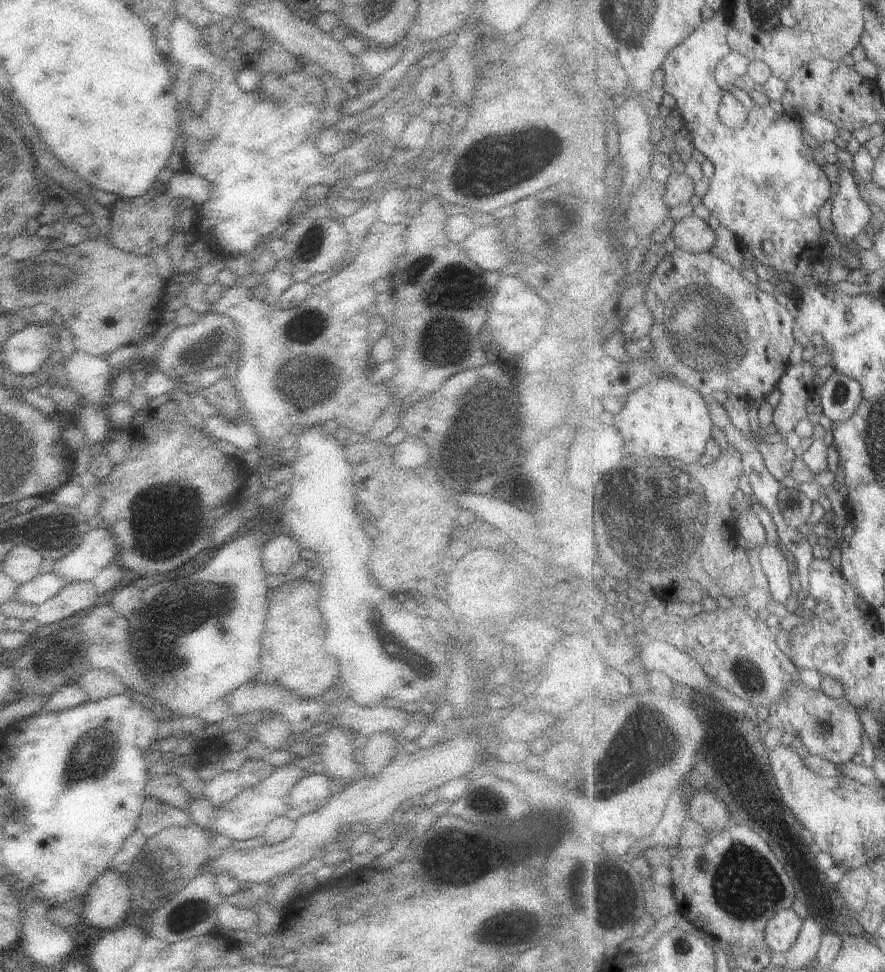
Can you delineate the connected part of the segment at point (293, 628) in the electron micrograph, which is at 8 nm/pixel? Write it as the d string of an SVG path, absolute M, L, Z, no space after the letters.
M304 578L288 580L268 590L268 624L262 636L262 668L256 680L262 684L277 684L304 700L326 697L331 687L340 684L338 658L324 650L326 624L318 610L320 590L320 584L310 584Z

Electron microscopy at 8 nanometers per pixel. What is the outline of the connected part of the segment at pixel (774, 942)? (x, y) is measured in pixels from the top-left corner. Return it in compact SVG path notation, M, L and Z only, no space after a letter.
M794 908L780 910L768 923L766 938L774 953L787 953L799 941L805 920Z

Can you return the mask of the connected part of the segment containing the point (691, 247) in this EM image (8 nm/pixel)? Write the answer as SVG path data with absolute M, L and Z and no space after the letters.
M694 214L677 221L673 240L679 248L685 251L704 253L716 247L718 233L708 224L707 220Z

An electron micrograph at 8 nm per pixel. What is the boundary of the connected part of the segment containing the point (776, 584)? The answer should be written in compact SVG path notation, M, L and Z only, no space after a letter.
M766 544L760 551L762 570L769 579L769 590L779 603L787 603L792 596L792 570L784 549Z

